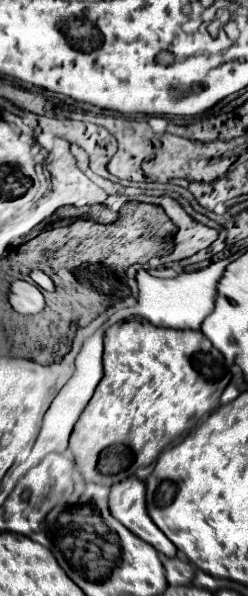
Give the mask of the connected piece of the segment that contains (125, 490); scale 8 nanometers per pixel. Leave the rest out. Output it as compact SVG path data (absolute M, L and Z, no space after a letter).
M136 476L118 482L110 492L110 514L120 520L132 534L152 544L160 554L174 556L176 546L160 532L160 528L150 520L146 512L144 482Z

